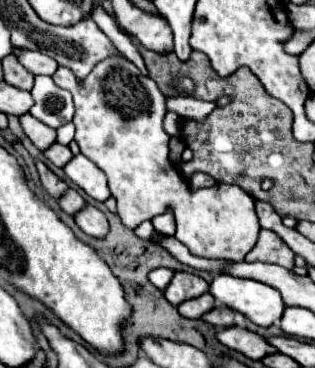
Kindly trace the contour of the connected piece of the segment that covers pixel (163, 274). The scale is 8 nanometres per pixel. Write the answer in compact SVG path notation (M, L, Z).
M158 268L158 270L152 270L152 272L148 274L150 282L152 282L156 288L160 288L160 290L164 290L164 288L168 286L168 282L170 282L172 276L174 276L174 272L168 270L168 268Z

